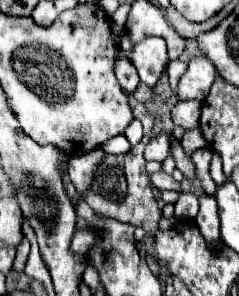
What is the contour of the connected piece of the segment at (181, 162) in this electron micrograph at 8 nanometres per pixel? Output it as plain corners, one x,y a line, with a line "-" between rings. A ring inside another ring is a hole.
172,142
172,156
174,156
174,160
176,160
176,168
184,174
184,178
188,178
188,180
196,180
194,164
192,164
190,158
184,154
180,142

